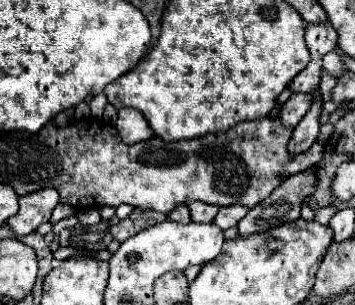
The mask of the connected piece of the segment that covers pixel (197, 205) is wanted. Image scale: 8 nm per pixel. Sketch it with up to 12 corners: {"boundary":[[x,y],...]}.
{"boundary":[[187,201],[191,221],[211,223],[219,211],[217,205]]}

